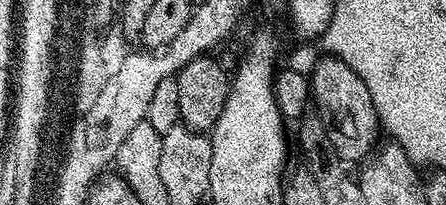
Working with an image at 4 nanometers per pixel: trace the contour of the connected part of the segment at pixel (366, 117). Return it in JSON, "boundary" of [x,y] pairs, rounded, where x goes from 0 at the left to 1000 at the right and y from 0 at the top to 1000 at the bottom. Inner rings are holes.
{"boundary":[[[747,283],[715,288],[693,371],[695,429],[704,444],[704,507],[715,527],[711,541],[760,776],[769,790],[818,785],[841,737],[852,649],[848,561],[834,459],[825,459],[825,420],[776,307]]]}

